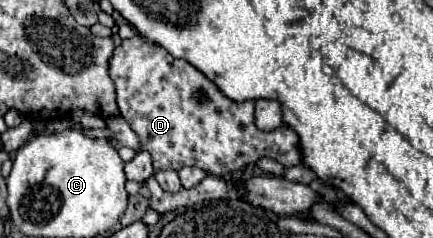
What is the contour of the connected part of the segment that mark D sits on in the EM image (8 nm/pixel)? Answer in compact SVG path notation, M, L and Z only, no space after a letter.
M135 35L115 47L109 75L115 83L121 117L137 133L141 149L153 157L155 171L193 165L205 173L223 177L259 157L277 159L291 167L301 163L297 135L281 125L275 131L259 131L253 123L253 101L235 103L221 95L201 71L183 59L175 59L161 45Z

